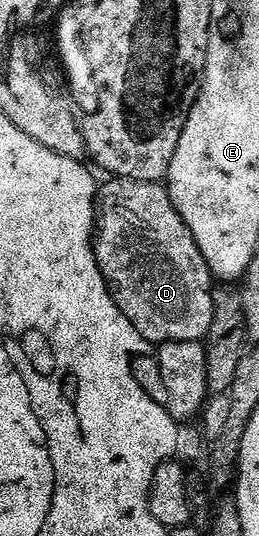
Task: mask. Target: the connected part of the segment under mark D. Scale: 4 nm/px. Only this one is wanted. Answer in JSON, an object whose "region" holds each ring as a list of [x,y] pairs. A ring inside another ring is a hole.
{"region":[[[112,177],[98,187],[97,190],[97,233],[93,238],[95,247],[95,259],[101,268],[101,276],[107,285],[107,291],[113,296],[117,308],[125,312],[129,324],[137,328],[137,332],[146,342],[162,344],[164,342],[203,342],[207,337],[209,328],[213,324],[213,275],[209,264],[205,264],[205,256],[201,256],[201,248],[197,248],[197,240],[193,240],[193,232],[181,220],[177,208],[171,199],[171,193],[167,191],[166,185],[157,182],[142,182],[141,180],[129,180],[128,178]]]}

